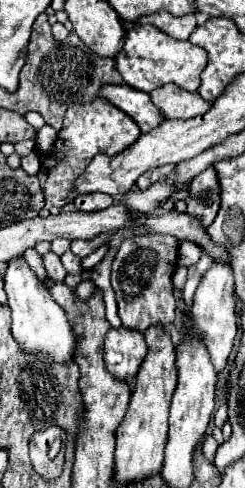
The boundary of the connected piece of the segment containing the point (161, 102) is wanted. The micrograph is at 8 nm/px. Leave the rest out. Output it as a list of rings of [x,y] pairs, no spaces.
[[[163,85],[149,93],[153,105],[159,109],[163,119],[189,119],[209,111],[209,101],[201,99],[199,93],[181,91],[181,87]]]

